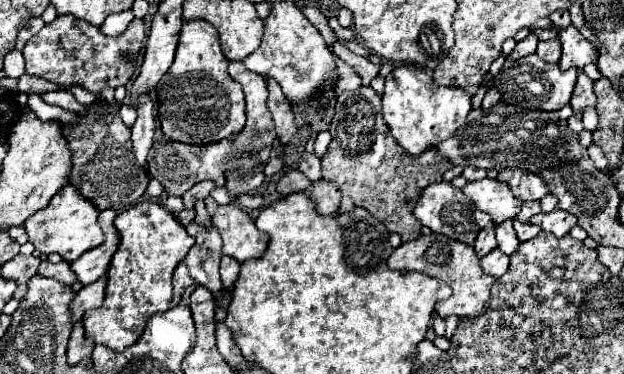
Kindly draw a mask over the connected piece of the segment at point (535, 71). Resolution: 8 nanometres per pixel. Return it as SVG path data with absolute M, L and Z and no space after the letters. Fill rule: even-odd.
M531 54L511 62L511 66L505 66L495 76L495 88L501 92L501 100L507 104L529 110L561 110L565 104L569 104L575 80L577 68L561 70L559 64L547 64L539 60L535 54Z

